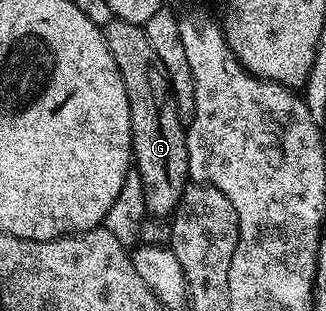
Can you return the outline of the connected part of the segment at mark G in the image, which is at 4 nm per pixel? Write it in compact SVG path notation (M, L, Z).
M112 17L102 31L109 52L113 52L113 60L117 60L129 96L133 169L141 176L141 188L145 188L148 215L166 219L174 215L189 185L187 131L171 95L171 81L167 79L165 64L161 64L157 52L153 52L153 44L149 44L147 31L140 23Z

